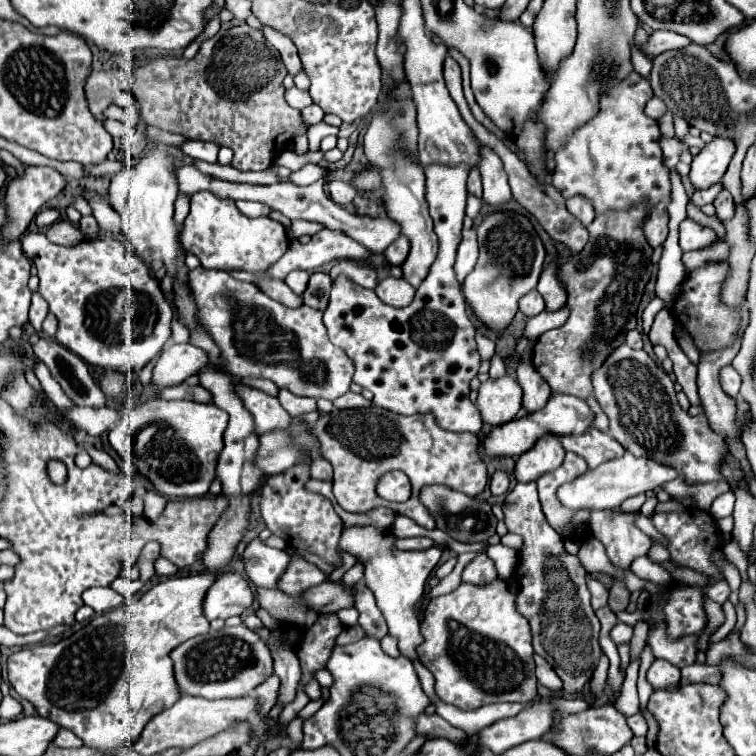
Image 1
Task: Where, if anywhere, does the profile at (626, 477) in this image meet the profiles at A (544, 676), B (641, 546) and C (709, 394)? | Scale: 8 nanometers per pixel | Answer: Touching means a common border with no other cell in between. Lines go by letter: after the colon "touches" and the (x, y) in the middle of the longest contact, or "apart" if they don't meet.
A: apart
B: touches (605, 508)
C: apart

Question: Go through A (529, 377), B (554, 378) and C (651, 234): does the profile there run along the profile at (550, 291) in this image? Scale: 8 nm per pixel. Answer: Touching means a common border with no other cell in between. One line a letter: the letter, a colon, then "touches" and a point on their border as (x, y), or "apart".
A: apart
B: touches (560, 285)
C: apart

